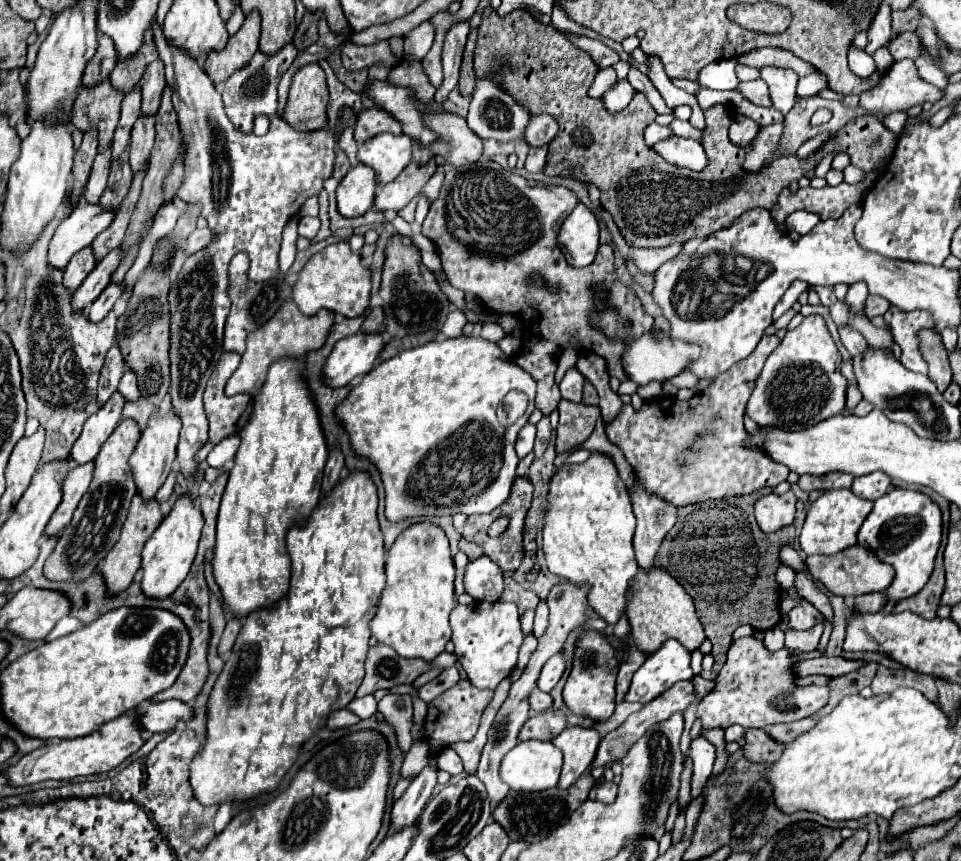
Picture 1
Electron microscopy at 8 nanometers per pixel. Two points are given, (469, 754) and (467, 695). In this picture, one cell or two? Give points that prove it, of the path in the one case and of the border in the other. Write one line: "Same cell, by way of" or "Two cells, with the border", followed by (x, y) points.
Two cells, with the border (450, 747), (450, 745), (455, 745), (457, 742), (471, 741), (475, 737), (483, 712), (491, 703), (494, 691)

